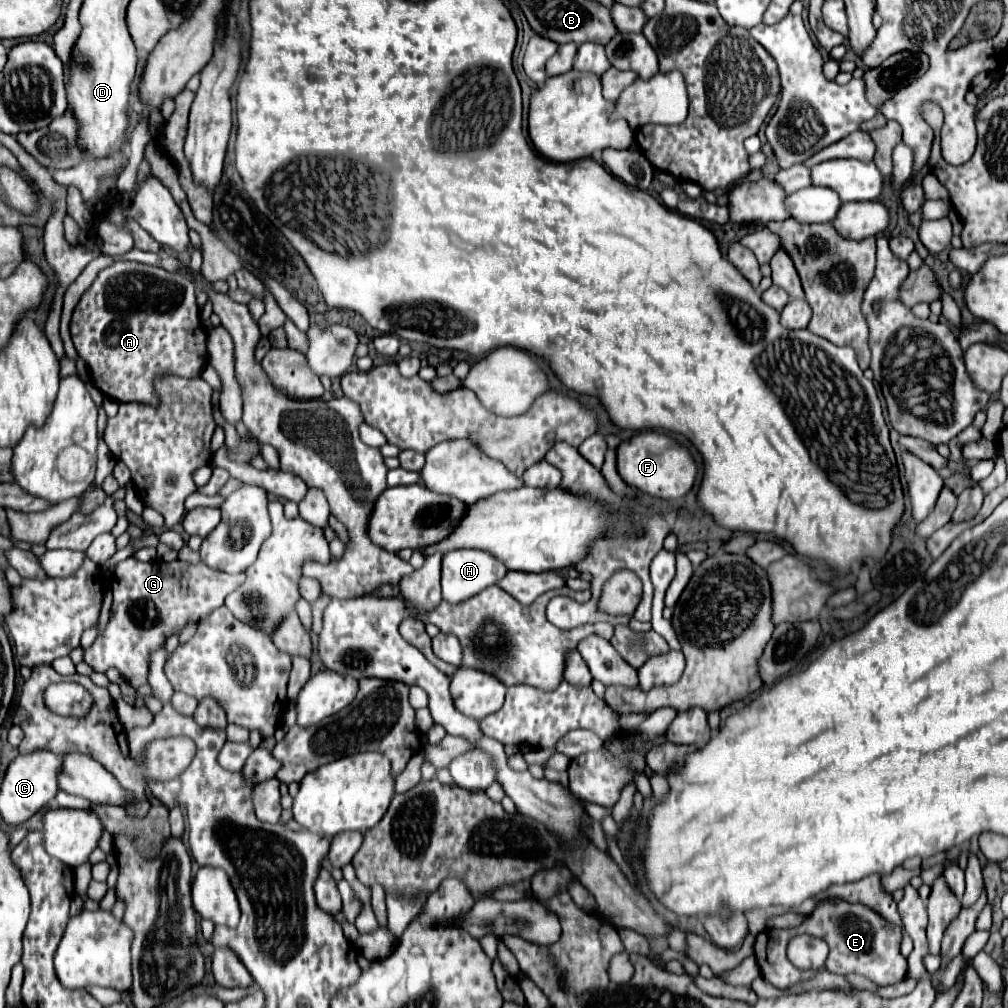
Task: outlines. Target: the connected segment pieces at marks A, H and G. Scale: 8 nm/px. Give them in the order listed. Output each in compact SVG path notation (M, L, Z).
M116 261L102 269L78 301L72 313L70 333L78 355L86 361L94 387L120 403L136 401L144 405L158 405L160 397L154 389L154 377L170 373L184 379L198 379L208 363L208 331L198 315L196 285L180 273L170 273L162 267L146 263Z
M454 549L442 557L442 599L464 601L506 575L500 559L480 549Z
M134 557L120 561L114 569L114 601L110 619L92 647L84 649L84 661L96 673L106 673L110 667L118 669L122 677L134 689L138 689L146 683L150 649L158 649L158 645L164 645L168 635L172 635L174 629L182 629L184 623L200 621L202 617L206 617L206 613L222 607L226 595L238 589L242 581L242 575L216 571L204 563L190 565L180 559L170 563L142 563Z

